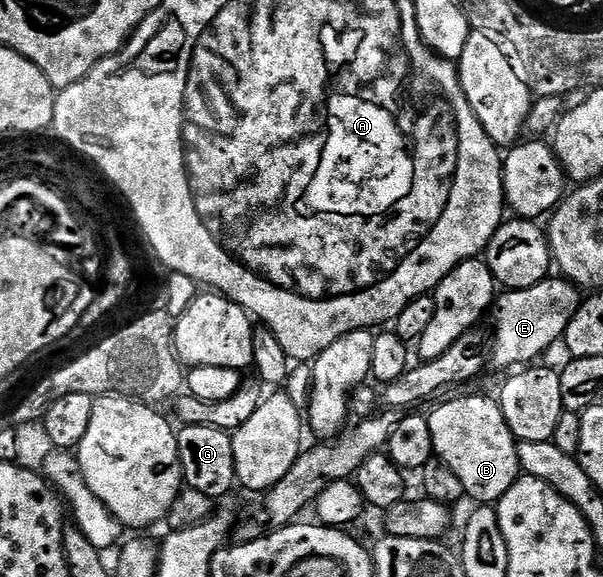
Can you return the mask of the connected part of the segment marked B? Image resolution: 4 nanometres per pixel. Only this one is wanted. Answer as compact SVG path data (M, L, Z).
M481 394L470 398L453 398L433 411L428 411L433 453L463 484L466 495L477 504L496 504L522 477L523 471L517 455L518 441L503 416L500 405Z

